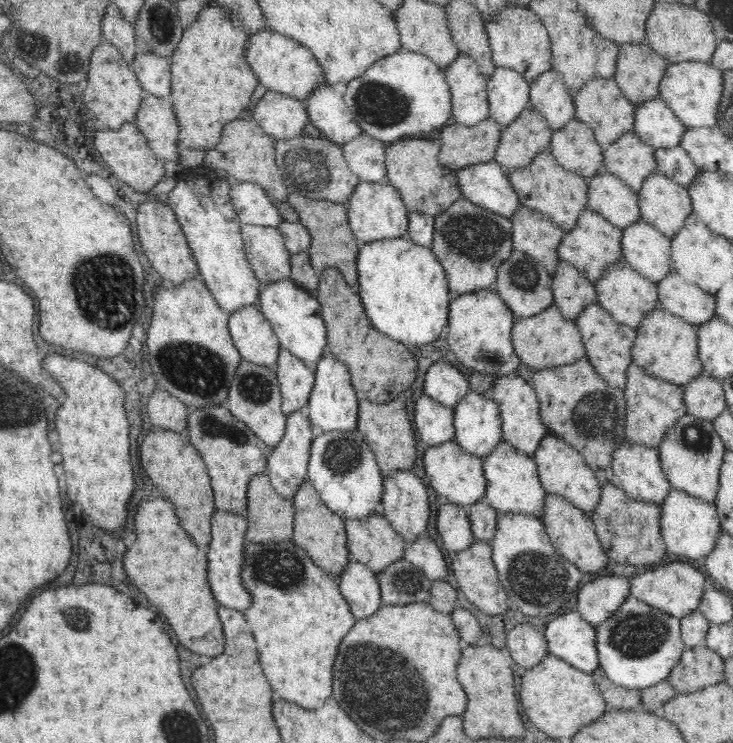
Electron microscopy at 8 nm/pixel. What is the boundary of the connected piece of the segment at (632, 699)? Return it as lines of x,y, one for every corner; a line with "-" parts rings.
600,667
592,672
593,679
596,681
606,706
608,709
631,710
640,707
640,691
636,689
623,689
613,683

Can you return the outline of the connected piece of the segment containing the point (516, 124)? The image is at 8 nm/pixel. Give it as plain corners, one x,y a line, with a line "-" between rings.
529,104
512,124
501,128
494,160
505,170
524,168
536,154
550,149
552,132
542,113

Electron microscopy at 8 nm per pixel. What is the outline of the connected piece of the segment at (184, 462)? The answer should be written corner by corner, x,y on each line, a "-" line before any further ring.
152,427
143,436
142,444
140,444
140,462
154,486
159,488
163,496
173,504
173,510
176,511
180,526
192,537
192,540
197,545
205,548
209,541
212,540
212,531
210,531
212,530
212,525
210,524
212,524
212,514
216,508
210,475
208,475
207,466
196,447
188,440
184,432
159,430

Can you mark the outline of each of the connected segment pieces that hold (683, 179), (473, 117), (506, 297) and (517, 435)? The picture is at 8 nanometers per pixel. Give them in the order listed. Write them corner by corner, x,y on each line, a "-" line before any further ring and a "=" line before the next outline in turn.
680,146
668,149
656,149
655,157
658,172
670,176
678,184
688,187
688,184
700,172
699,167
=
460,52
456,60
452,60
444,68
444,74
450,87
452,101
452,121
468,127
478,124
480,120
488,119
489,100
487,95
487,77
480,72
480,67
467,53
=
516,249
498,266
493,288
517,318
536,316
548,306
554,305
552,275
536,259
=
518,375
504,376
498,378
494,384
494,401
498,402
497,407
502,412
503,441
532,457
536,448
540,446
540,440
549,434
540,417
540,405
535,388

